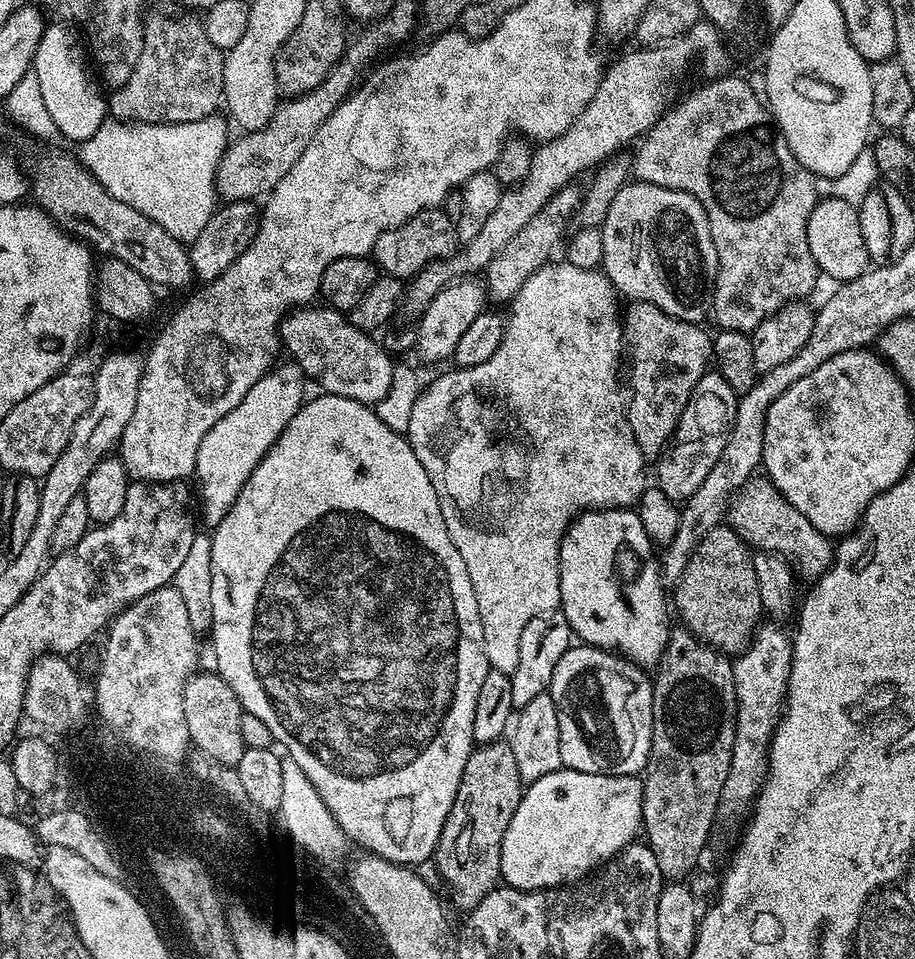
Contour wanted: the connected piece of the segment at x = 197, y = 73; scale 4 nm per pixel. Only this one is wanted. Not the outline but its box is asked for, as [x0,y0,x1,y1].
[108,9,225,124]

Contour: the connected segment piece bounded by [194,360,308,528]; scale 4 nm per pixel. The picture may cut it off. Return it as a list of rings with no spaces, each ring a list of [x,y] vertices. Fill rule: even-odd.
[[[286,360],[286,363],[277,366],[265,372],[238,406],[220,418],[199,443],[194,480],[198,482],[204,518],[209,527],[220,524],[261,458],[276,444],[285,427],[303,407],[306,398],[304,384],[308,378],[300,364],[295,360]]]

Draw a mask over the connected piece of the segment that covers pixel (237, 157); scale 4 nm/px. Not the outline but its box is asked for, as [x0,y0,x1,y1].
[216,93,331,202]

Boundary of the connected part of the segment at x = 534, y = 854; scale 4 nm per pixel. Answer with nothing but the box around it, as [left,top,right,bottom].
[500,770,644,892]

